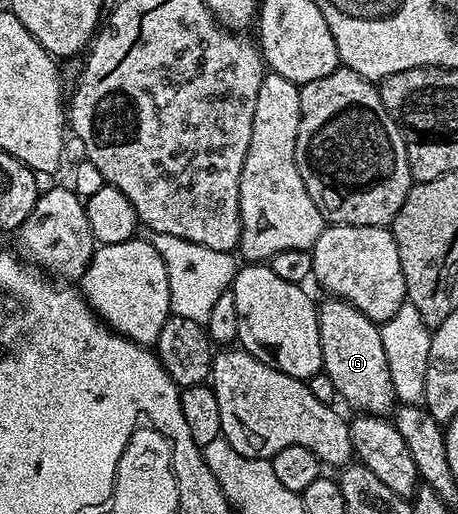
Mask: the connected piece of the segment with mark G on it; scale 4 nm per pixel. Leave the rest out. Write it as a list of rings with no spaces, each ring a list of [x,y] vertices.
[[[327,297],[324,300],[324,303],[318,304],[321,353],[323,354],[322,374],[327,375],[329,381],[333,381],[336,396],[340,400],[344,399],[349,406],[356,407],[354,409],[356,412],[380,417],[390,416],[397,406],[397,400],[393,389],[393,377],[389,377],[389,361],[385,361],[385,345],[381,345],[380,324],[365,317],[365,313],[361,313],[343,299]]]

